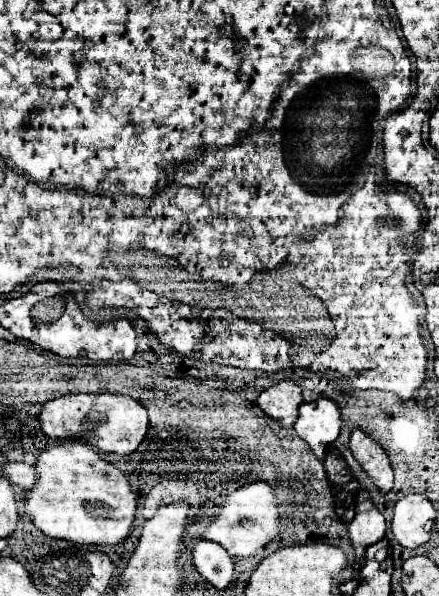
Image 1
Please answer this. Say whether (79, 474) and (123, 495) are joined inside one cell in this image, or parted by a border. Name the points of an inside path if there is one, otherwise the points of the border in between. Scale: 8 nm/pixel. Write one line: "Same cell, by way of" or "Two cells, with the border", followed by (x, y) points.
Same cell, by way of (101, 483)

